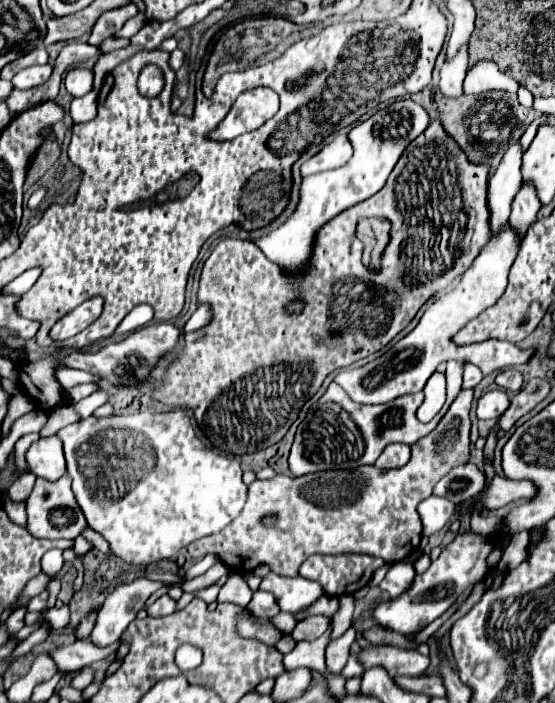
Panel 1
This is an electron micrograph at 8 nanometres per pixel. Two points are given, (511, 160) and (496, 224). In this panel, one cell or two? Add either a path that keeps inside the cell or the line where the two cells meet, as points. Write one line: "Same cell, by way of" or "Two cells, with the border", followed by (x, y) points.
Same cell, by way of (504, 192)

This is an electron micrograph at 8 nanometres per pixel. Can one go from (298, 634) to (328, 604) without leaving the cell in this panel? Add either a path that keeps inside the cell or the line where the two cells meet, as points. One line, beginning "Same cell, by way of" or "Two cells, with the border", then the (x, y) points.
Two cells, with the border (298, 623), (302, 622), (303, 620), (306, 620), (307, 618), (310, 618), (311, 616), (316, 615), (330, 617)

